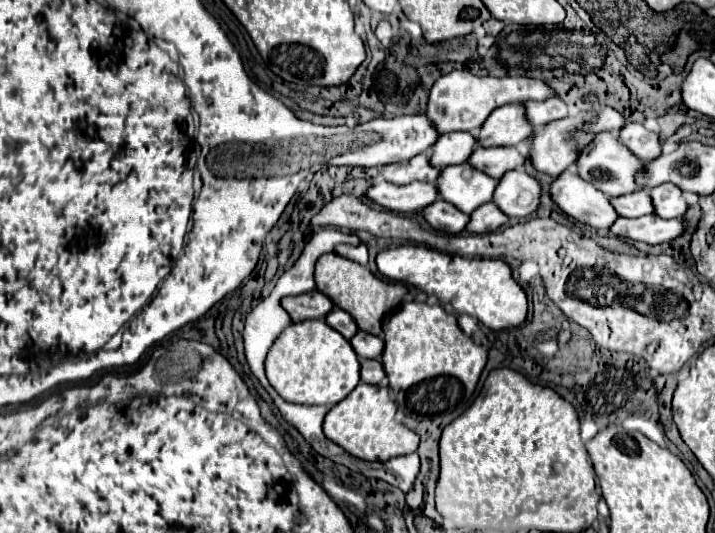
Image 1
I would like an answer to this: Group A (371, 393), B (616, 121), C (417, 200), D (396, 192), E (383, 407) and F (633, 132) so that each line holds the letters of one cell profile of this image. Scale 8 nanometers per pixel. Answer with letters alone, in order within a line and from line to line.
A E
B
C D
F

